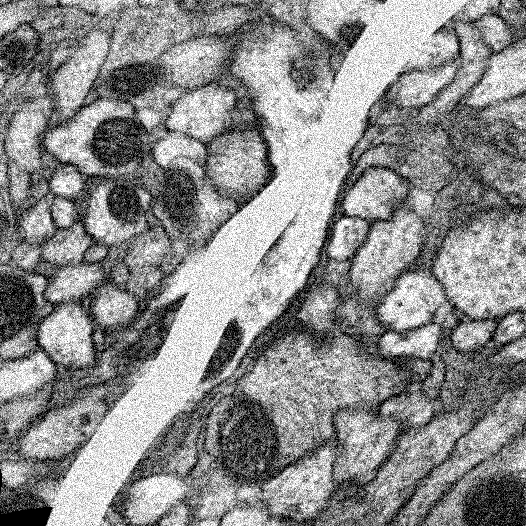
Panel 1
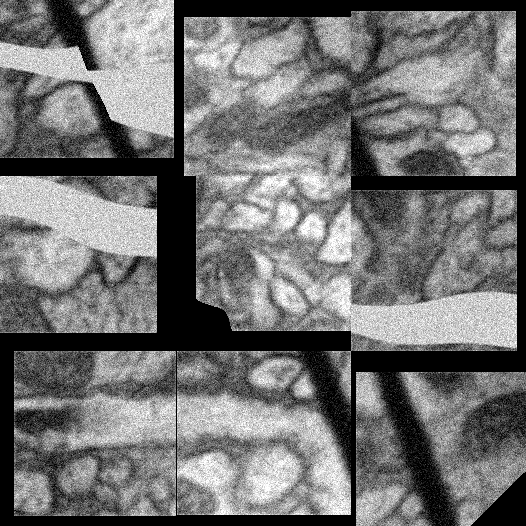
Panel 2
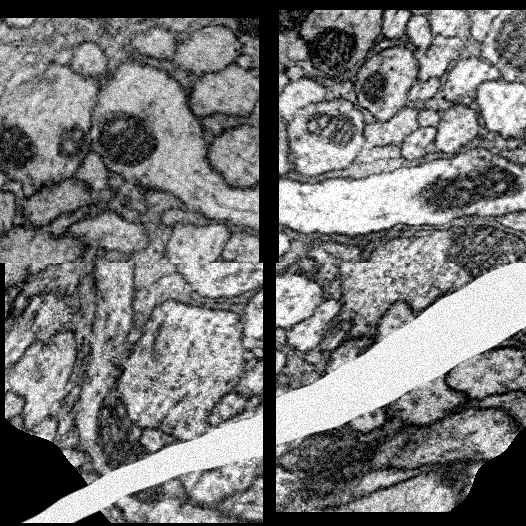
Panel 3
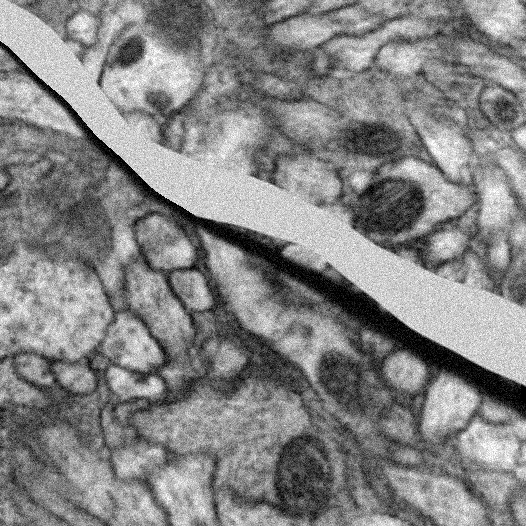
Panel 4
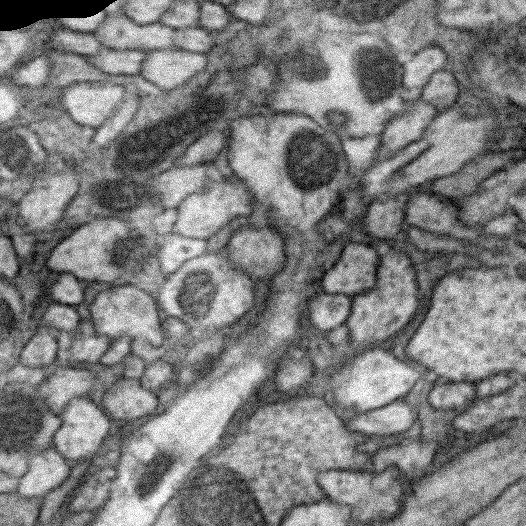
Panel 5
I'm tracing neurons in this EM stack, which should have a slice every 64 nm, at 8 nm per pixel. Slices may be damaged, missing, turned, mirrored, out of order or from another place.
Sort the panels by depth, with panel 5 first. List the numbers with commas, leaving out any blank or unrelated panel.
5, 2, 3, 1, 4

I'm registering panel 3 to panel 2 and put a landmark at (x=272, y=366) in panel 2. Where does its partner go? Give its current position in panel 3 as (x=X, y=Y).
(x=247, y=255)

